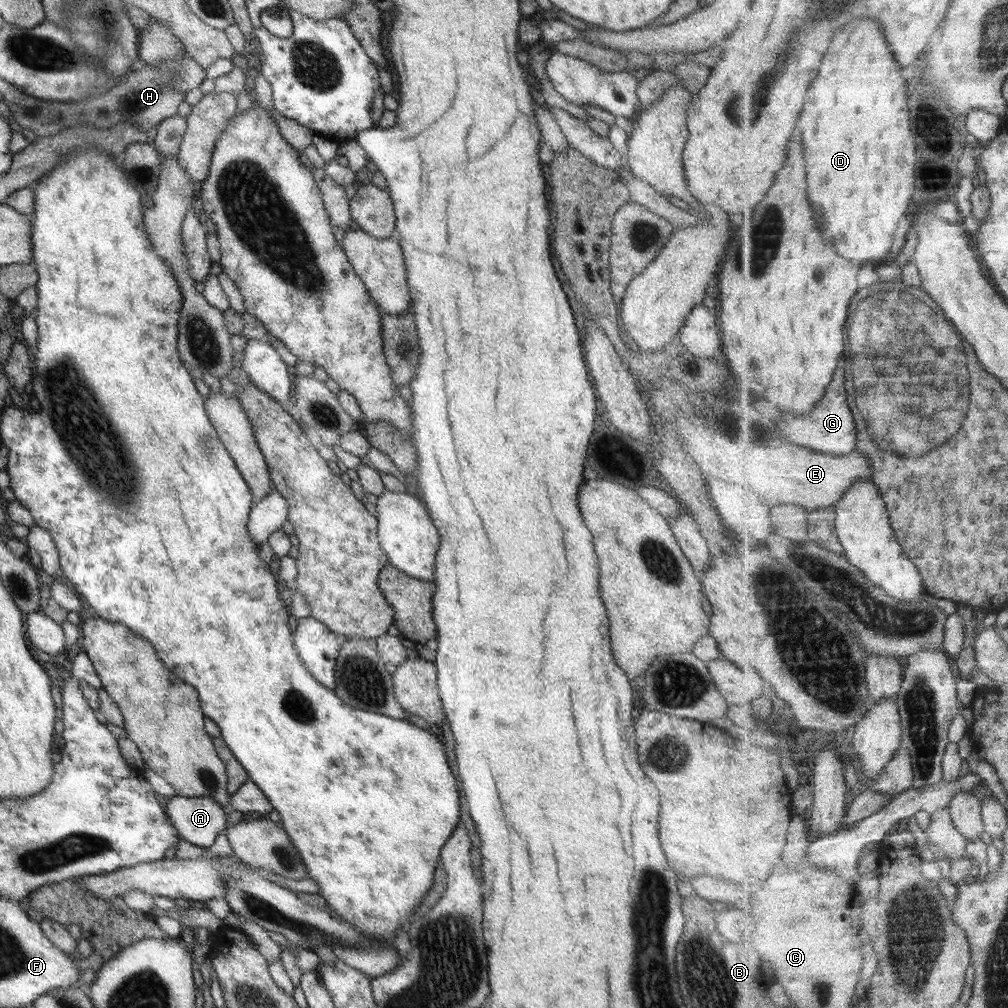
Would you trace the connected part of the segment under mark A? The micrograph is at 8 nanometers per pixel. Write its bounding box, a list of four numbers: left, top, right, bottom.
[165,795,227,848]

